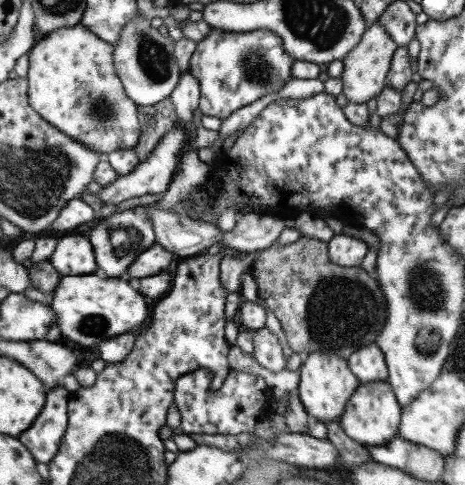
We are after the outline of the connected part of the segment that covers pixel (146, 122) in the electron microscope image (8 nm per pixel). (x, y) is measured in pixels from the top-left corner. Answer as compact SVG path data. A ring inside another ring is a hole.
M169 98L153 106L141 107L139 118L142 135L136 150L141 162L147 162L147 158L161 144L167 132L175 128L179 114L173 100Z

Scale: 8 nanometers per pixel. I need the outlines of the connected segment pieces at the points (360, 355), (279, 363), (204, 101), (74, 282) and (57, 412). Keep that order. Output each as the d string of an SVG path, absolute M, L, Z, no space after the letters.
M375 343L351 352L346 362L351 374L363 384L385 381L388 377L384 356Z
M259 328L253 334L253 358L271 372L285 370L285 354L279 336L269 328Z
M267 29L251 32L220 31L207 37L197 44L189 66L189 71L197 78L201 88L200 112L203 115L226 119L243 106L261 100L263 96L279 93L289 81L295 79L295 60L296 58L287 52L282 36Z
M98 272L91 276L64 276L53 292L51 305L59 317L61 334L79 346L99 345L127 332L138 334L150 322L151 306L147 298L121 278L105 278Z
M63 384L48 389L47 408L38 416L38 420L29 431L18 438L36 462L49 464L53 461L65 439L70 421L70 400L72 393Z

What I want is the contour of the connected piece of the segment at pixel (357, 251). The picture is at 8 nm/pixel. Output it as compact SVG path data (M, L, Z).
M341 233L333 235L326 244L329 246L330 260L340 267L359 267L369 250L360 239Z

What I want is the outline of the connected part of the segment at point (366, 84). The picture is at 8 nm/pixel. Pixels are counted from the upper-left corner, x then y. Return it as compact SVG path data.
M378 20L366 28L361 42L342 59L341 94L347 98L349 103L363 104L363 102L367 102L381 93L386 84L387 71L396 47L395 42L391 40L391 36L378 24Z

